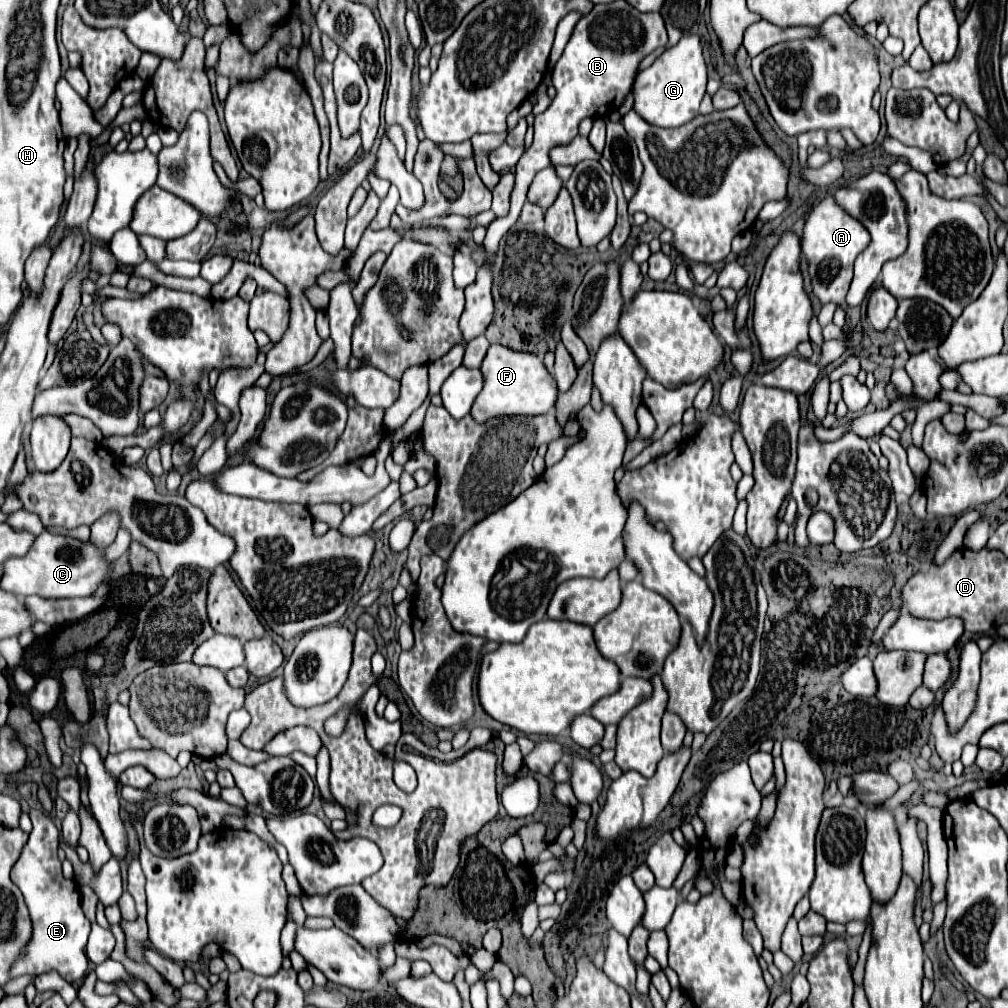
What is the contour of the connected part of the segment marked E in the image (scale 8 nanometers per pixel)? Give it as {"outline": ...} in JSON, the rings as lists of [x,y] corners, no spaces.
{"outline":[[[30,809],[28,815],[32,821],[32,831],[20,859],[12,869],[12,881],[24,895],[32,921],[32,935],[22,947],[18,959],[12,963],[10,979],[20,975],[42,975],[50,969],[56,969],[68,983],[80,983],[88,971],[86,941],[90,935],[90,921],[84,917],[80,907],[78,883],[62,875],[62,865],[56,855],[60,843],[58,827],[40,809]]]}

